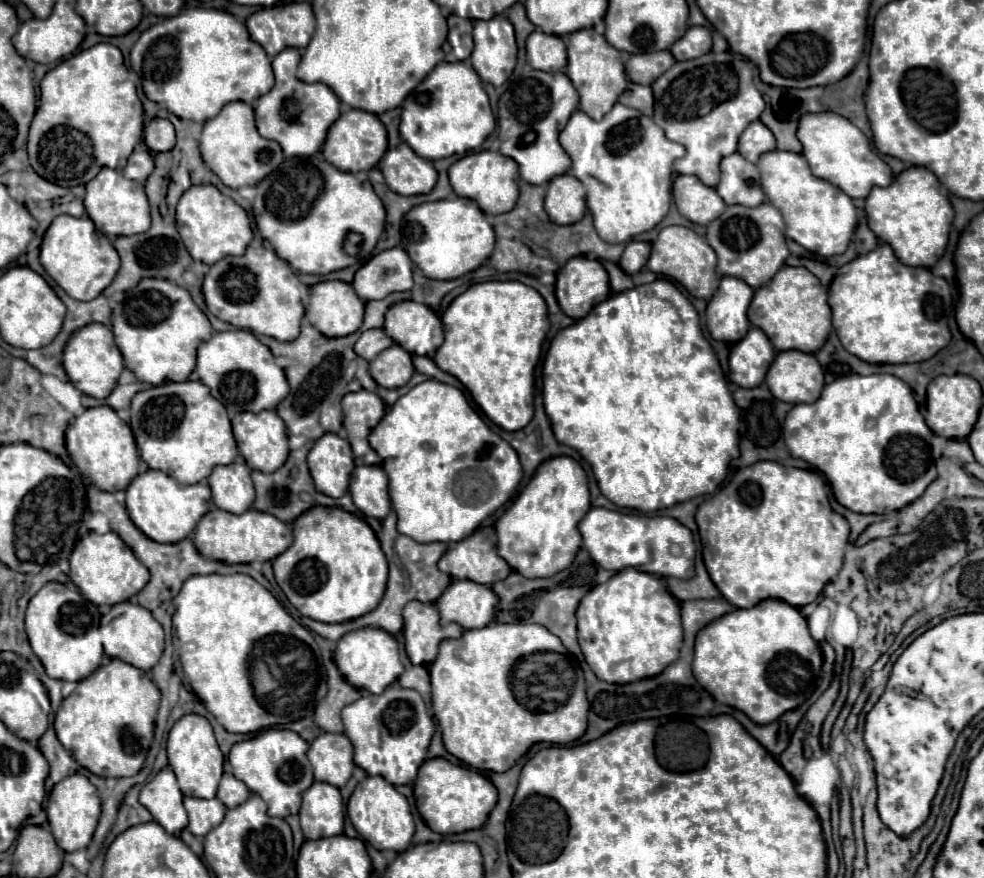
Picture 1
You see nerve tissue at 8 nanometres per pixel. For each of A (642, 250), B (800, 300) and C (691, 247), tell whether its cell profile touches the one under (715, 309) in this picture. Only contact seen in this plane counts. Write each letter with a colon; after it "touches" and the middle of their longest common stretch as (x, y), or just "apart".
A: apart
B: touches (749, 305)
C: touches (715, 291)

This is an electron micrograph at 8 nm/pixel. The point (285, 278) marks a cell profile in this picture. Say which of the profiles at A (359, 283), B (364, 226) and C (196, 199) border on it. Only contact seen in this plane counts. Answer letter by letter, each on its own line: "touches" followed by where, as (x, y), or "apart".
A: apart
B: touches (282, 258)
C: touches (229, 254)

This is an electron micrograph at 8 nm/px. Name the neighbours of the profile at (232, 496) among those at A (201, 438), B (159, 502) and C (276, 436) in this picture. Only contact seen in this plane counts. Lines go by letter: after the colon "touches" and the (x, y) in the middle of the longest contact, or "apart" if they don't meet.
A: touches (219, 464)
B: touches (210, 492)
C: touches (246, 464)

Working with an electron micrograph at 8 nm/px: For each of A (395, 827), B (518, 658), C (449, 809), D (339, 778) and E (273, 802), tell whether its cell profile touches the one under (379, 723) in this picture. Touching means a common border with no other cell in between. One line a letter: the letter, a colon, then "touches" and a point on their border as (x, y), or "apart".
A: touches (382, 777)
B: touches (432, 715)
C: touches (417, 770)
D: touches (353, 748)
E: apart

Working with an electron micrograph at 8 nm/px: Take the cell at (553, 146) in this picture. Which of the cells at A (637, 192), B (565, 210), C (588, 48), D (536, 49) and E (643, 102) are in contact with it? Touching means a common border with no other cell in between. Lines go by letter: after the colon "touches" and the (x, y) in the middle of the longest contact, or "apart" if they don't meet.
A: touches (561, 143)
B: touches (556, 176)
C: touches (573, 86)
D: touches (546, 70)
E: apart

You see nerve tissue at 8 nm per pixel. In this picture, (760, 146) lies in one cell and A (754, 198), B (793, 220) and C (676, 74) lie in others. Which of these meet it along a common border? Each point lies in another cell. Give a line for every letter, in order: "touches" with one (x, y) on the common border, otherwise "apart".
A: touches (746, 158)
B: touches (765, 153)
C: touches (742, 132)

